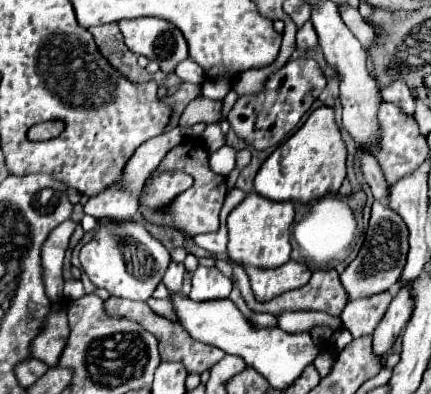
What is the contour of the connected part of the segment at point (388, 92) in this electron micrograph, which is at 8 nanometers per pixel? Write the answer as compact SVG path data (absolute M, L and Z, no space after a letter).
M393 80L389 86L385 86L381 90L381 98L387 102L395 102L399 104L399 108L405 108L407 114L415 112L415 102L413 102L413 94L409 92L407 84L403 84L403 80Z

